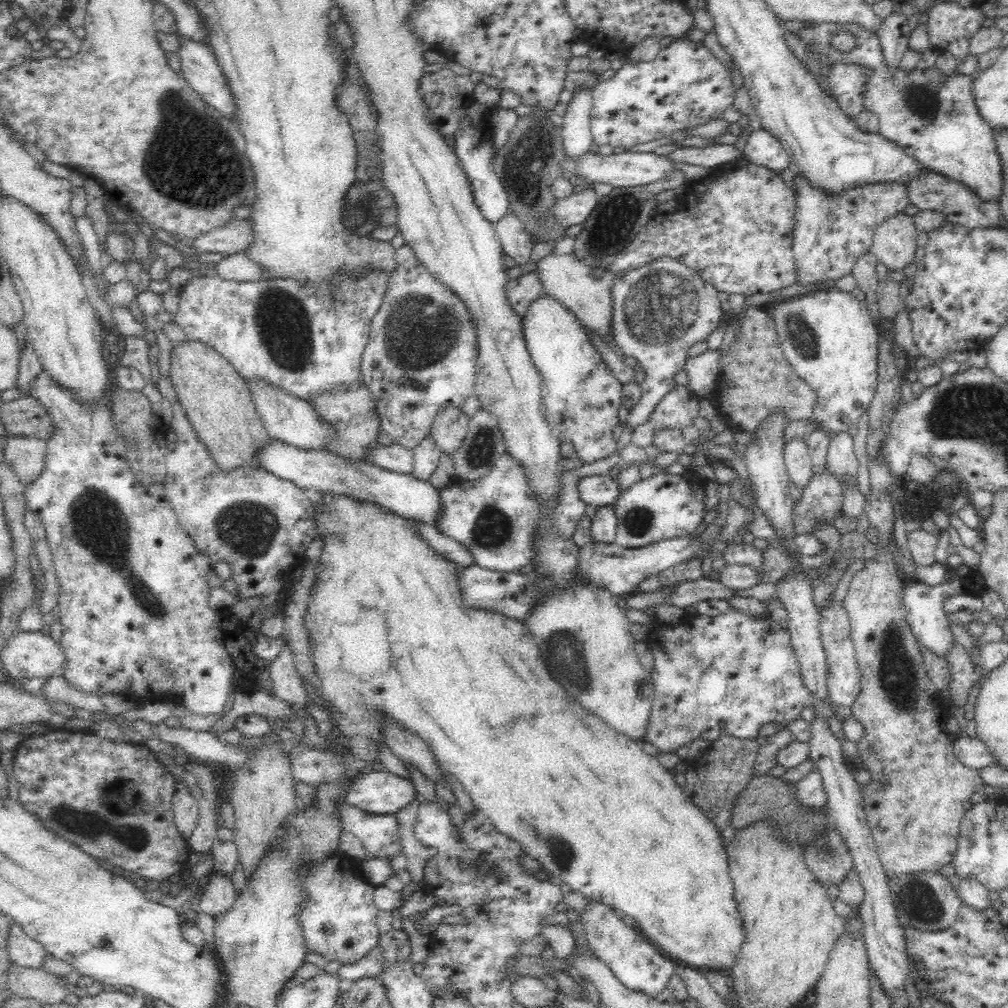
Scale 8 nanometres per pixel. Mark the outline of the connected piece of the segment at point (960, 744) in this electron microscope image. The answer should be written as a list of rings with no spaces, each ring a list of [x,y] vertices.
[[[965,734],[952,740],[954,741],[953,749],[956,757],[967,767],[980,771],[982,768],[998,765],[994,751],[990,750],[990,747],[982,742],[980,737],[969,737],[968,734]]]

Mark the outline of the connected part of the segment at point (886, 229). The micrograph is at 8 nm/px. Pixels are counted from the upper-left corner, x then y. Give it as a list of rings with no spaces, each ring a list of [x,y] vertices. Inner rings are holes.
[[[904,211],[893,214],[876,227],[870,252],[888,270],[900,271],[903,266],[913,262],[919,233],[914,215]]]

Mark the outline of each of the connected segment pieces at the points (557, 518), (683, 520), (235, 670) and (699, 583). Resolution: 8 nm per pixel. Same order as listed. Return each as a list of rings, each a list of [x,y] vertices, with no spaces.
[[[504,451],[492,468],[480,478],[456,481],[439,491],[439,514],[435,528],[448,539],[456,541],[470,552],[474,565],[494,572],[519,572],[534,562],[541,525],[552,526],[556,539],[572,539],[579,522],[586,515],[586,505],[580,500],[579,477],[560,471],[559,491],[551,505],[542,503],[524,471],[524,465]]]
[[[660,469],[651,478],[633,484],[617,501],[615,544],[625,548],[692,535],[704,518],[704,486],[698,474],[673,475]]]
[[[42,368],[42,372],[40,372],[40,376],[38,376],[38,380],[34,382],[34,387],[32,388],[32,392],[30,392],[31,396],[34,397],[43,408],[45,408],[45,412],[47,412],[47,416],[51,418],[51,428],[53,428],[52,434],[47,438],[47,447],[46,447],[46,458],[45,463],[42,469],[42,472],[38,475],[37,479],[34,479],[30,484],[26,485],[25,488],[25,500],[26,500],[26,508],[32,512],[35,512],[44,525],[44,529],[46,534],[44,534],[44,538],[50,547],[50,552],[52,553],[52,559],[54,561],[54,567],[56,570],[56,574],[58,576],[58,582],[60,583],[60,598],[59,603],[57,604],[56,608],[59,609],[59,616],[62,622],[62,636],[59,640],[60,645],[64,647],[64,653],[67,657],[67,664],[64,668],[63,676],[67,679],[68,683],[72,684],[74,688],[78,690],[92,693],[95,695],[100,695],[103,698],[107,697],[108,695],[124,695],[126,694],[126,698],[130,698],[133,702],[144,702],[144,700],[150,700],[151,703],[160,702],[160,703],[175,703],[180,704],[188,708],[188,710],[196,713],[201,714],[202,716],[217,716],[221,719],[220,723],[214,724],[214,733],[221,733],[225,730],[225,728],[229,727],[228,721],[226,718],[223,719],[222,710],[224,710],[224,705],[228,700],[230,700],[230,696],[232,694],[236,694],[236,692],[240,692],[242,688],[245,687],[252,687],[256,688],[268,696],[274,697],[274,681],[272,681],[272,675],[270,675],[270,667],[272,665],[272,661],[264,660],[264,658],[260,658],[260,656],[256,655],[253,652],[253,642],[248,642],[248,637],[244,635],[244,642],[236,642],[234,638],[228,638],[231,636],[233,632],[236,632],[236,628],[238,628],[238,623],[228,620],[226,616],[222,613],[222,610],[213,609],[210,607],[210,603],[208,603],[210,592],[210,586],[208,586],[208,572],[213,569],[213,563],[210,561],[210,558],[203,554],[202,552],[198,551],[197,545],[193,542],[190,534],[186,532],[184,528],[178,522],[178,516],[176,514],[176,509],[174,509],[174,505],[166,499],[166,487],[164,487],[164,482],[158,481],[157,483],[142,483],[138,477],[136,477],[136,473],[132,471],[132,467],[130,467],[130,463],[128,463],[128,455],[126,455],[126,439],[124,439],[124,435],[122,433],[118,433],[118,429],[116,429],[116,425],[114,425],[114,419],[112,419],[112,413],[110,407],[105,404],[80,404],[77,401],[77,396],[73,394],[73,392],[68,392],[63,388],[60,388],[44,371]]]
[[[701,576],[699,580],[676,585],[674,590],[668,594],[665,603],[676,608],[686,609],[702,600],[729,600],[733,597],[733,591],[723,586],[722,582]]]

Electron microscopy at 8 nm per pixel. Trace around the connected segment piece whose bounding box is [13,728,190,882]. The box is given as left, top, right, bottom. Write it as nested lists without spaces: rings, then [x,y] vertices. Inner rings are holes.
[[[62,728],[51,729],[39,737],[25,738],[18,744],[15,749],[13,776],[18,780],[20,803],[32,814],[36,814],[40,823],[47,829],[54,830],[56,834],[64,836],[66,840],[78,844],[80,850],[100,862],[106,860],[111,866],[138,872],[145,879],[154,878],[159,882],[173,878],[186,869],[190,846],[178,834],[171,806],[175,794],[175,779],[171,776],[170,765],[144,744],[108,741],[88,730],[65,732]],[[120,768],[138,772],[142,782],[152,782],[158,788],[158,808],[154,812],[140,814],[140,818],[122,818],[118,814],[112,814],[111,808],[106,808],[98,792],[96,776],[98,774],[102,776],[106,770],[120,770]]]

